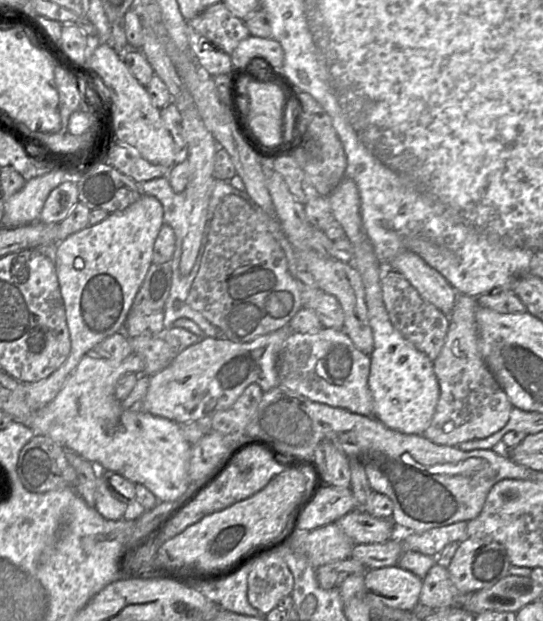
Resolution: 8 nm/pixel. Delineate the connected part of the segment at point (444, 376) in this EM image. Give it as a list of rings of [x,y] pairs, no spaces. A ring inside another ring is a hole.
[[[457,294],[448,318],[445,342],[433,361],[440,396],[423,435],[436,444],[457,446],[464,441],[485,438],[503,428],[513,407],[482,357],[475,313],[476,300]]]

